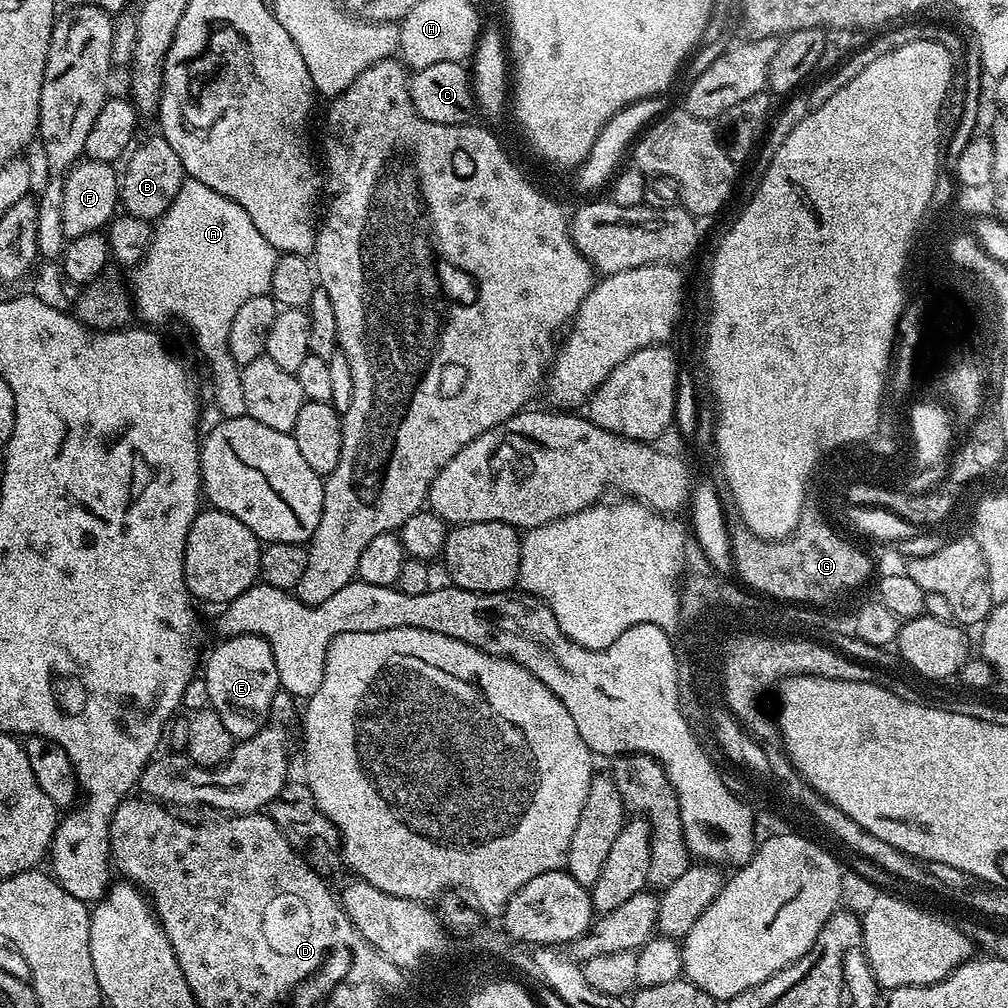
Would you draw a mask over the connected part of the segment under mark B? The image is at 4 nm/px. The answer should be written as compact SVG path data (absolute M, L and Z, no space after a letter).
M163 136L154 137L139 144L127 155L124 172L122 168L120 183L120 201L123 211L138 220L154 222L164 216L171 202L184 184L186 173L178 154L174 154L170 144Z

